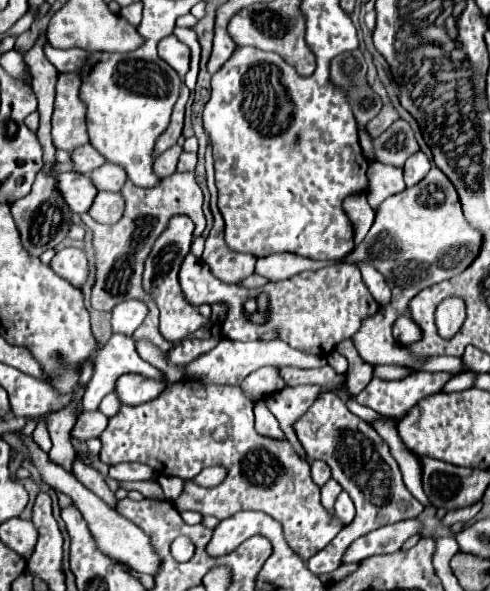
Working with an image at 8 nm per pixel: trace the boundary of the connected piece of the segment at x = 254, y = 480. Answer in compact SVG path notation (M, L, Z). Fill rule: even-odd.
M180 382L166 388L166 392L140 406L122 406L116 416L110 418L108 428L102 432L102 450L100 460L114 466L122 462L140 462L152 466L154 472L162 476L178 476L184 480L184 490L176 500L178 510L196 510L202 516L214 516L218 520L230 518L240 510L258 510L266 512L274 520L278 520L284 528L284 538L290 548L306 562L314 554L318 554L330 540L344 528L344 522L330 514L320 502L320 488L310 478L310 464L302 460L292 448L288 440L274 440L268 436L260 436L254 430L254 402L248 400L240 386L224 386L224 384L192 384ZM226 426L226 438L216 440L214 430ZM206 466L224 466L228 468L228 476L216 488L200 488L194 484L194 476Z

